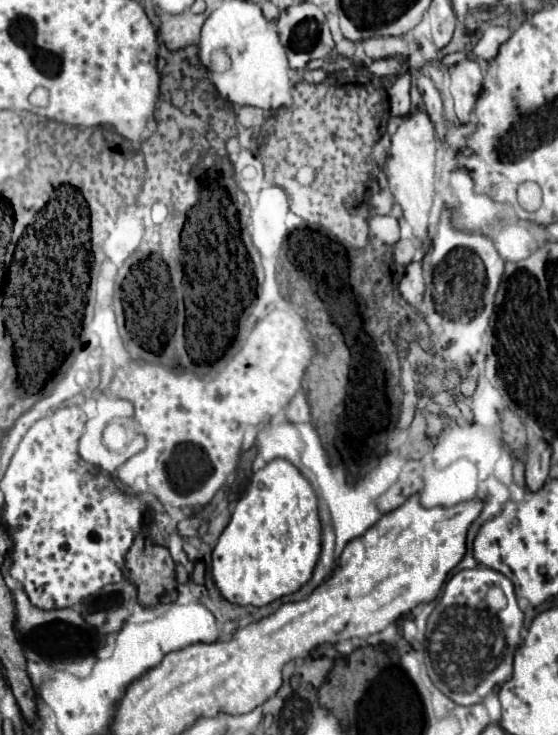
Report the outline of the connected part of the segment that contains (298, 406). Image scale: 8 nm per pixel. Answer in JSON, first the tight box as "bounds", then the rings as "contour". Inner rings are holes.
{"bounds":[287,391,311,423],"contour":[[[299,391],[291,403],[287,405],[287,421],[291,423],[305,423],[311,419],[311,409],[309,409],[309,401],[307,395],[303,391]]]}

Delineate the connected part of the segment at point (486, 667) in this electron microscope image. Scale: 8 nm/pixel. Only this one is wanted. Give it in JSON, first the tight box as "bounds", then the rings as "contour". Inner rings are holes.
{"bounds":[425,567,523,705],"contour":[[[489,567],[463,569],[455,573],[443,597],[427,619],[425,633],[425,665],[435,687],[459,705],[475,705],[485,699],[499,683],[511,677],[513,649],[521,645],[523,613],[517,605],[513,583],[499,571]],[[491,585],[505,591],[509,605],[503,611],[493,611],[485,603],[485,593]]]}

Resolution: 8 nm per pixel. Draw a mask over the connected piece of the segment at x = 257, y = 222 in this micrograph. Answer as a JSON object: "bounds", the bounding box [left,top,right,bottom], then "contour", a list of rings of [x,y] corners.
{"bounds":[249,185,289,259],"contour":[[[267,185],[259,191],[251,211],[249,233],[255,247],[265,259],[275,259],[285,235],[285,219],[289,213],[287,193],[279,185]]]}

